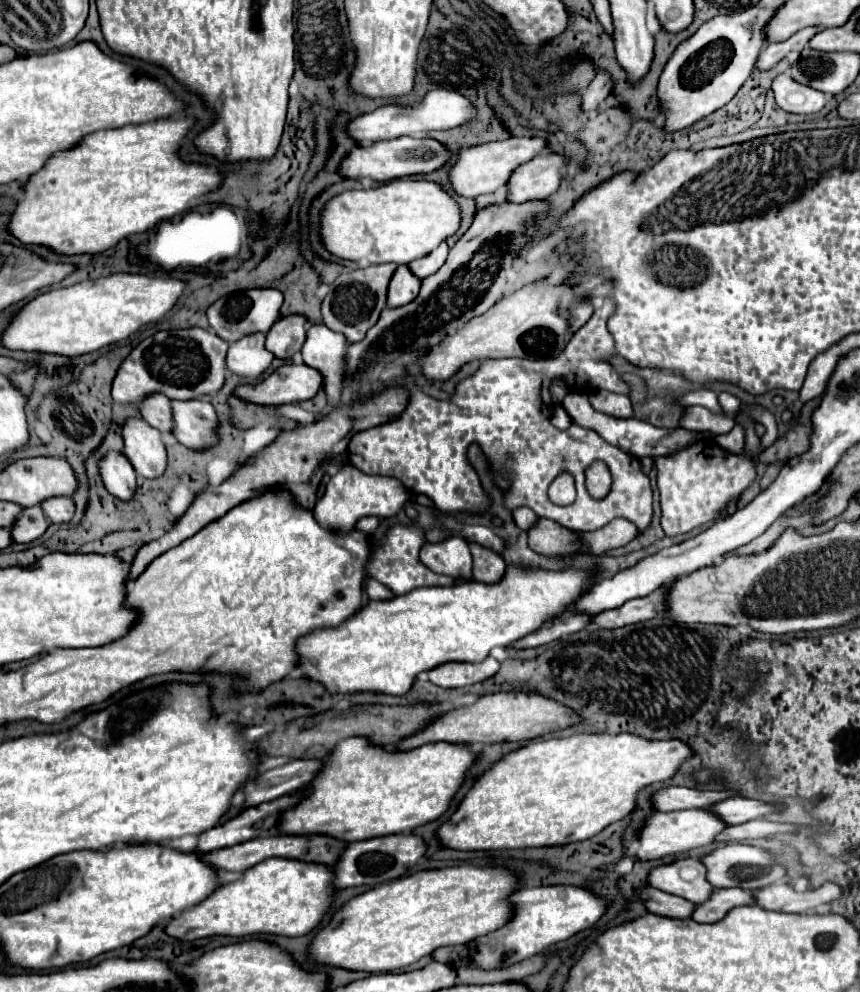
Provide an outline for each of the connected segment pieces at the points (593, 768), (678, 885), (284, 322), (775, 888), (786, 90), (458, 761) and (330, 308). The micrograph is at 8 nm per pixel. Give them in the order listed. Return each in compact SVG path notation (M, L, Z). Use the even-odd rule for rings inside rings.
M576 733L576 735L570 735L570 737L562 737L562 739L548 739L548 741L536 741L536 743L530 743L530 745L526 745L526 747L520 747L520 749L516 749L516 751L510 751L508 755L504 755L502 759L498 759L484 775L480 775L476 781L474 781L474 785L470 787L470 791L464 795L464 799L460 801L460 805L458 805L458 809L450 815L450 819L448 821L444 821L442 825L440 825L440 829L438 829L438 841L440 841L440 845L444 847L444 849L458 849L458 851L502 851L502 849L528 849L528 847L556 847L556 845L568 845L568 843L576 843L576 841L584 841L584 839L590 839L592 835L596 835L596 833L600 833L604 827L608 827L610 823L616 823L616 821L620 821L620 819L624 819L632 809L634 809L634 799L636 799L636 793L638 793L638 789L642 789L642 787L646 787L646 785L652 785L652 783L656 783L656 781L662 781L662 779L656 779L656 777L662 777L662 775L672 775L672 773L676 773L678 771L678 767L680 767L680 763L682 761L686 761L688 757L692 757L692 749L688 747L688 743L684 743L684 741L680 741L680 739L668 739L668 741L650 741L650 739L644 739L644 737L638 737L638 735L630 735L630 733L620 733L620 735L608 735L608 733L602 733L602 735L584 735L584 733Z
M686 857L674 863L654 867L648 873L648 883L670 895L678 895L692 903L702 903L714 891L706 881L706 869L698 859Z
M304 315L280 317L266 335L266 349L278 359L290 359L306 341L306 321L308 319Z
M826 883L818 889L798 893L790 885L772 885L772 887L762 887L754 895L756 895L756 905L762 909L780 911L780 913L802 913L806 909L814 909L838 899L842 895L842 889L836 883Z
M778 75L772 83L772 91L776 95L776 103L788 113L804 113L812 115L818 113L826 105L826 95L796 83L790 75Z
M364 737L344 739L336 743L336 747L324 759L316 777L300 789L308 791L308 799L292 807L292 811L284 811L284 819L280 819L280 827L276 829L280 835L326 835L344 843L364 841L372 835L380 837L394 833L410 833L414 827L438 819L448 809L450 799L464 781L464 771L474 763L474 759L474 753L470 753L464 745L454 743L428 743L414 751L400 753L370 745Z
M386 263L342 273L334 283L330 283L330 291L322 301L324 325L330 327L332 331L344 333L348 337L348 343L358 343L360 339L364 339L366 331L376 325L382 309L386 307L386 291L394 269L396 269L394 263Z

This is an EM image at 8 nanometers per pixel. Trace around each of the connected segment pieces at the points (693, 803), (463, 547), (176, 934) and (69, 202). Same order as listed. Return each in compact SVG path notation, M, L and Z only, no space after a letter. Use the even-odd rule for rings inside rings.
M666 787L650 795L650 803L658 811L680 811L680 809L704 809L722 799L734 797L732 791L698 791L688 787Z
M450 537L442 543L426 543L420 551L420 559L436 573L458 579L472 577L470 547L460 537Z
M266 859L244 871L238 881L226 883L204 903L176 915L166 927L166 935L184 941L196 941L212 935L248 937L248 935L284 935L300 937L312 931L324 917L332 893L334 871L326 865L302 863L290 859Z
M162 119L134 127L130 125L122 129L96 131L86 135L86 139L76 143L76 147L70 147L68 151L56 151L56 155L22 185L24 197L18 199L16 209L10 215L8 233L24 245L42 245L58 255L94 255L114 247L128 235L146 233L160 221L188 211L192 199L200 199L220 183L220 175L212 167L186 165L176 155L180 139L192 125L194 123L190 119Z

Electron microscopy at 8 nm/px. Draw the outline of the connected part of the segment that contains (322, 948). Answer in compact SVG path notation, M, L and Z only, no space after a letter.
M470 865L418 871L410 877L378 885L362 895L352 897L332 915L330 923L322 927L308 945L308 959L322 967L336 967L346 971L378 973L402 969L406 965L416 963L420 957L430 955L438 947L462 945L506 925L512 917L512 905L506 899L512 895L516 885L518 875L510 869Z

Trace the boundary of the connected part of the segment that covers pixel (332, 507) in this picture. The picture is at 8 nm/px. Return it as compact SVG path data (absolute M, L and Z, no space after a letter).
M344 463L344 467L326 485L326 493L316 503L314 515L320 527L336 533L350 533L358 519L366 515L394 517L406 501L408 501L408 491L400 481L382 475L366 475L360 469L352 467L350 463Z

